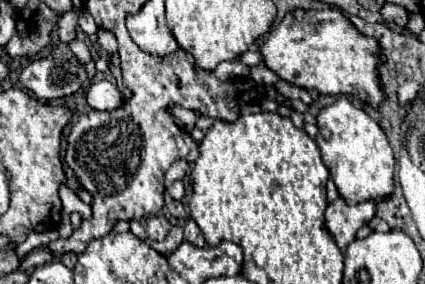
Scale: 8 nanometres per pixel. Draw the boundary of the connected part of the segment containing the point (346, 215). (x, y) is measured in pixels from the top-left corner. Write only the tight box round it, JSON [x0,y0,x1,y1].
[326,197,376,251]

